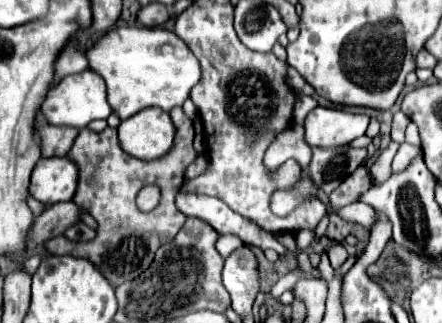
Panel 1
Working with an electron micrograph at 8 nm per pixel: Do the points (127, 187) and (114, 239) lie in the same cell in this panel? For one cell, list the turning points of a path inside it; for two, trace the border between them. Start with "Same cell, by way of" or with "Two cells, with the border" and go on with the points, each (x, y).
Same cell, by way of (122, 215)

